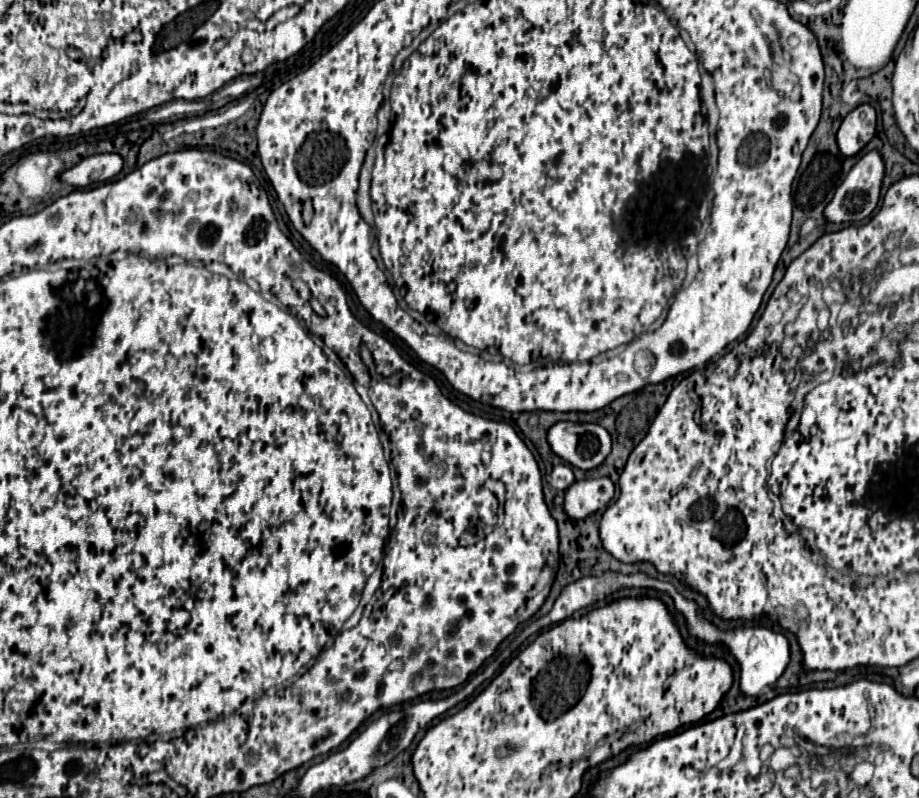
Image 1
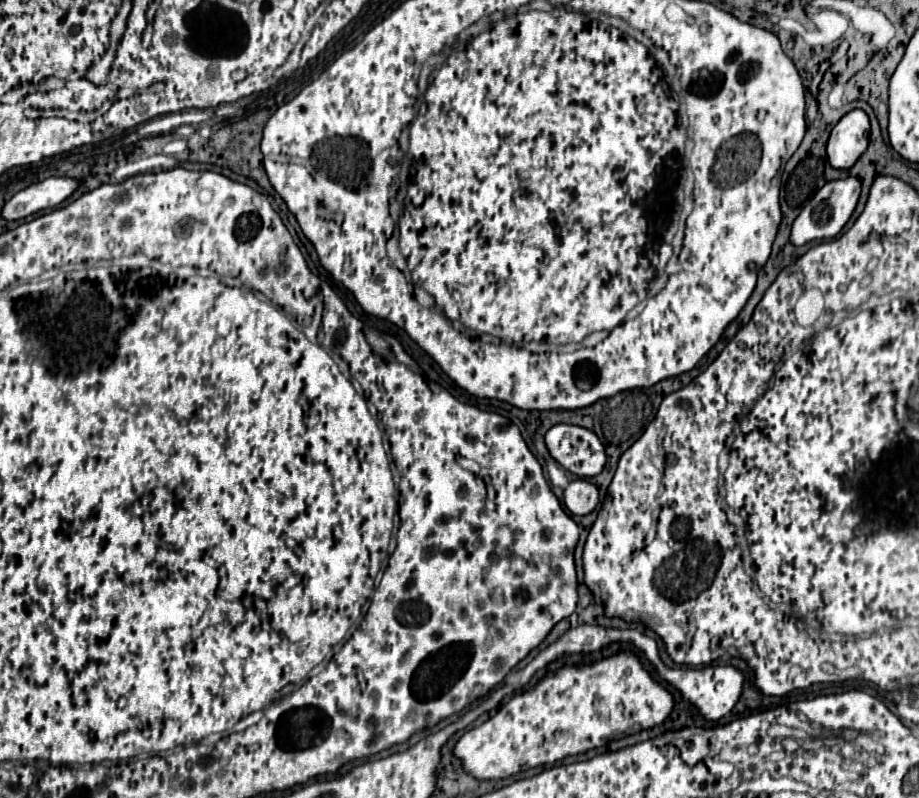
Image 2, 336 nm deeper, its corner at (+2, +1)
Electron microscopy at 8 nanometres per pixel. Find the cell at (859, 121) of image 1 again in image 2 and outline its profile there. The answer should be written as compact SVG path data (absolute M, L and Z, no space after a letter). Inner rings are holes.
M854 109L846 113L830 133L828 161L836 169L850 169L866 151L870 135L870 121L866 111Z

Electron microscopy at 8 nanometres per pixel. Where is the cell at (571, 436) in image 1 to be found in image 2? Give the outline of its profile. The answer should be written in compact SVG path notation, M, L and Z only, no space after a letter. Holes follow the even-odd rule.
M554 425L546 433L550 455L578 477L594 477L606 465L606 451L594 431L578 425Z

